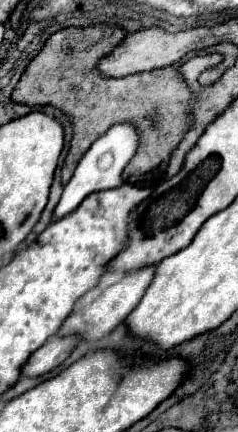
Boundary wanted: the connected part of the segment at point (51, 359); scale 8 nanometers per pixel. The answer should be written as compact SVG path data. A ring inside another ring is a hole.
M51 337L45 345L41 345L23 365L21 375L25 377L41 377L51 369L59 367L69 353L75 349L79 337Z

